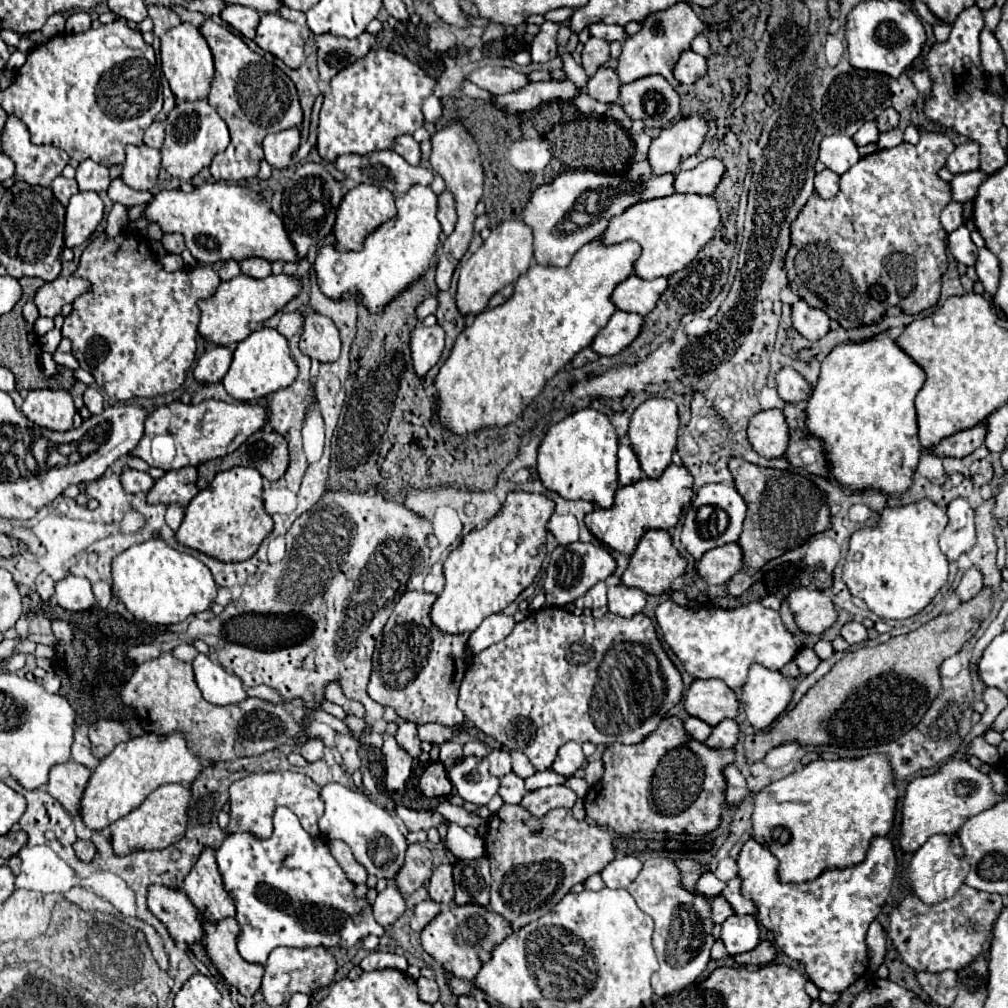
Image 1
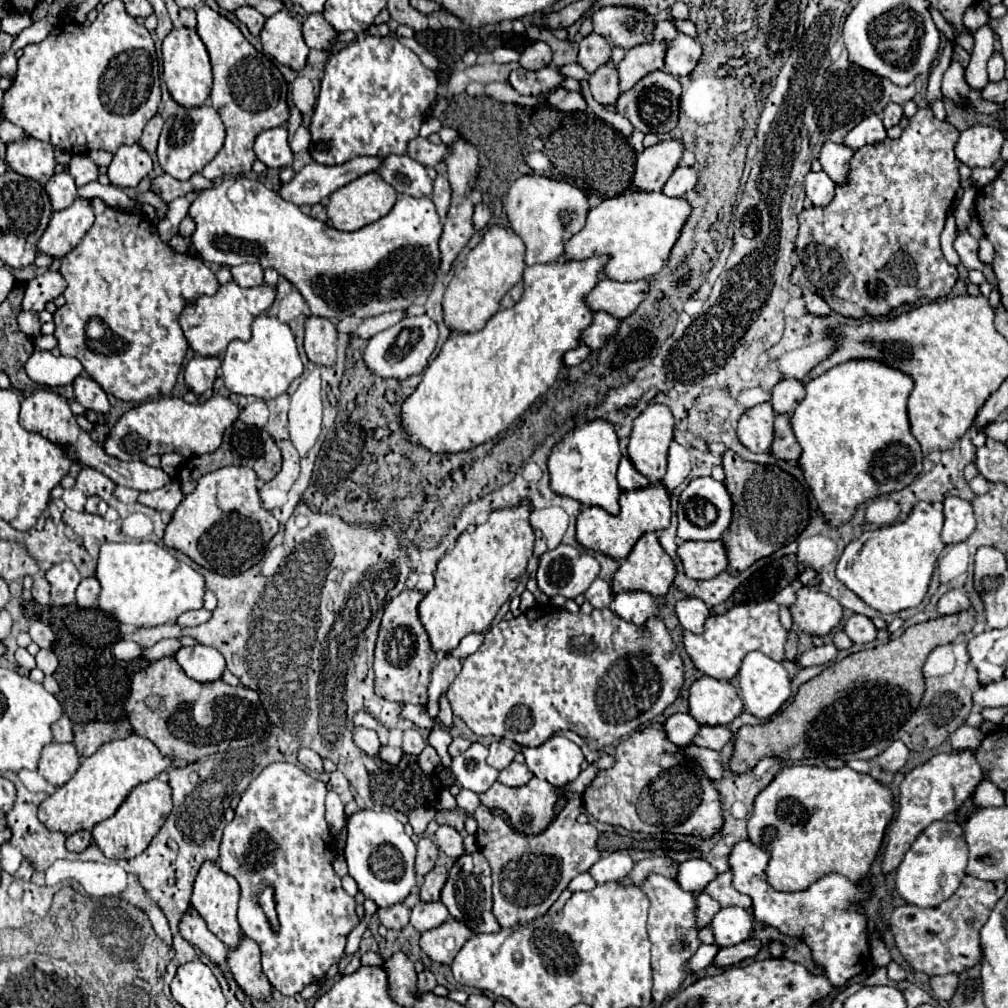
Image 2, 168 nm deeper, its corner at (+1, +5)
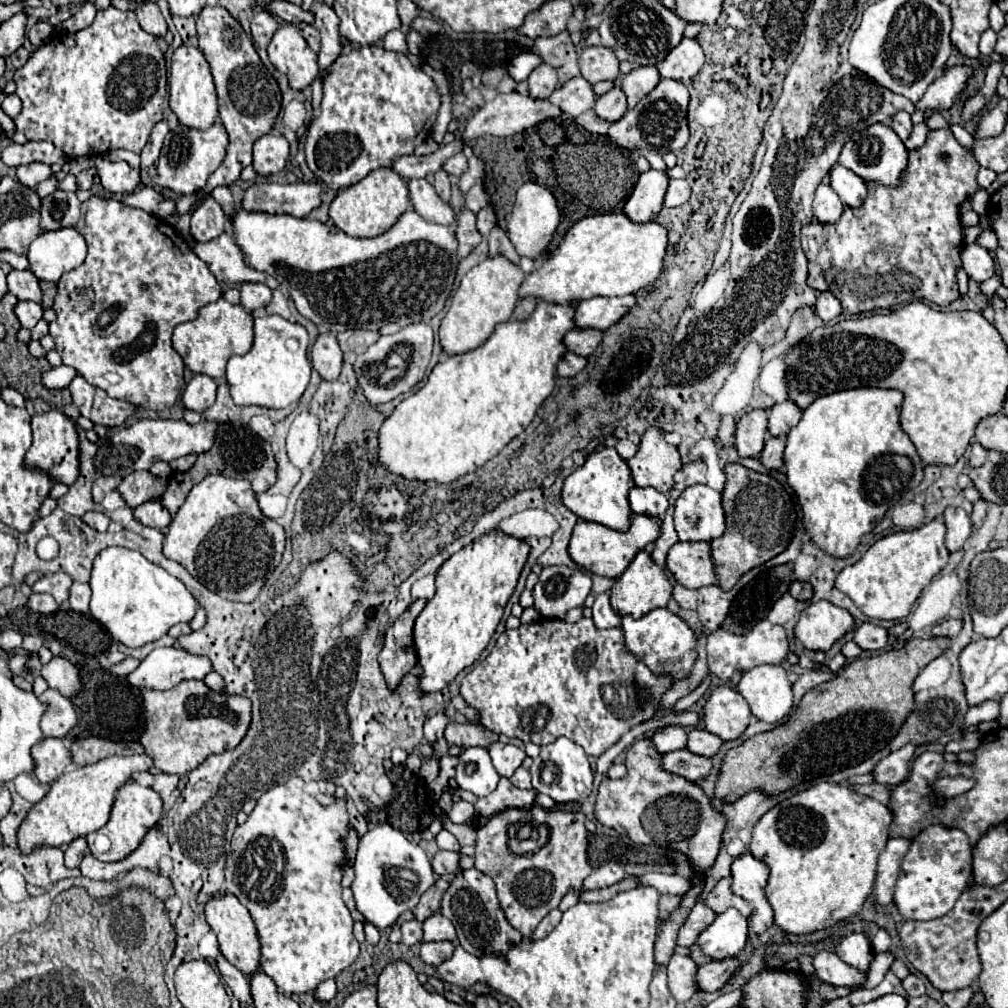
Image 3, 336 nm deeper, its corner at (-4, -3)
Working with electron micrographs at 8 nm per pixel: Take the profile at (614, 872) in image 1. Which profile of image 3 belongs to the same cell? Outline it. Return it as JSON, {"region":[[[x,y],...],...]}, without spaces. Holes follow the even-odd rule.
{"region":[[[605,863],[601,867],[597,867],[585,881],[583,881],[583,887],[585,889],[603,889],[603,887],[609,887],[617,881],[621,881],[625,877],[625,869],[621,863]]]}

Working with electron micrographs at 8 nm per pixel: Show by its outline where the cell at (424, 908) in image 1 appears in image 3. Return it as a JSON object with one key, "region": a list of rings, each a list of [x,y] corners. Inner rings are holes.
{"region":[[[439,911],[423,921],[423,941],[457,941],[453,923]]]}

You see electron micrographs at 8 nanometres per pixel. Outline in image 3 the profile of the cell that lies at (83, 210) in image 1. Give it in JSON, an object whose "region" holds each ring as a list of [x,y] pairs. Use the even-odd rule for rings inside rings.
{"region":[[[65,227],[41,233],[27,249],[31,271],[39,281],[59,281],[65,271],[79,267],[87,245],[77,227]]]}

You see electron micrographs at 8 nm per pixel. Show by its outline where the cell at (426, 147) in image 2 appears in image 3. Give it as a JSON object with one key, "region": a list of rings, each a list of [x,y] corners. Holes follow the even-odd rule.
{"region":[[[455,153],[453,157],[449,157],[449,159],[445,161],[443,169],[445,169],[445,173],[459,177],[459,175],[467,169],[467,159],[465,159],[465,155],[463,155],[463,153]]]}

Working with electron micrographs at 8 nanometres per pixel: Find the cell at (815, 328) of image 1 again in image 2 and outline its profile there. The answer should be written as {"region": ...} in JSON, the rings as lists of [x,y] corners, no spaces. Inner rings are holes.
{"region":[[[804,291],[804,301],[806,301],[806,307],[808,307],[808,313],[812,313],[812,315],[830,315],[832,313],[832,309],[828,307],[828,303],[820,297],[820,295],[816,295],[816,293],[812,293],[812,291]]]}

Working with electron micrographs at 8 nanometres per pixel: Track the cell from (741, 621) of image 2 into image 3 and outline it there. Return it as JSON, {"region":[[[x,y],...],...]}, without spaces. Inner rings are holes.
{"region":[[[769,619],[759,621],[749,633],[745,635],[735,635],[729,633],[725,629],[715,629],[713,633],[709,633],[707,637],[707,663],[709,663],[709,671],[719,677],[721,681],[729,681],[733,677],[735,671],[749,671],[761,663],[783,663],[785,657],[789,653],[789,645],[787,645],[787,635],[785,629],[781,625],[771,623]]]}

